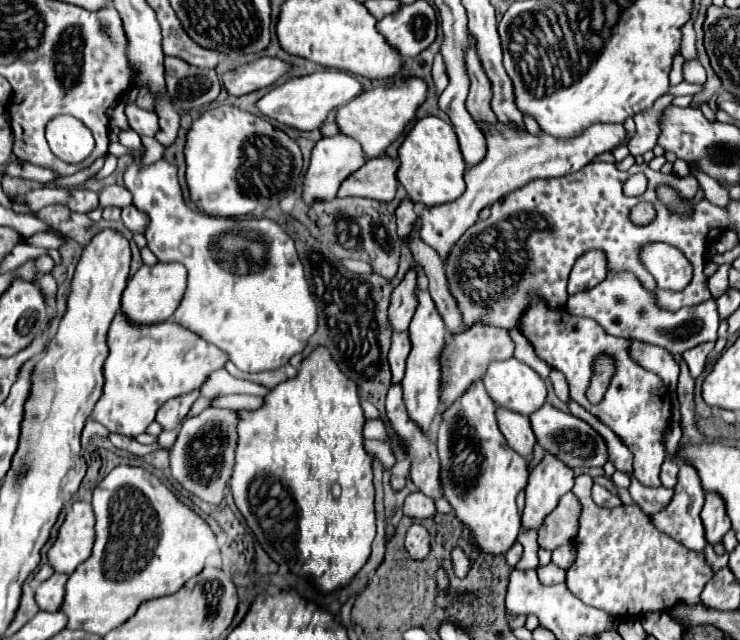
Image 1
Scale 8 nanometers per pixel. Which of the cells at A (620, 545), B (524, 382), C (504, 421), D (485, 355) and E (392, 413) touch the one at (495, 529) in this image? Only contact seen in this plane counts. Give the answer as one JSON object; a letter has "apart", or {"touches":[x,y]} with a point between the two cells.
{"A":"apart","B":{"touches":[487,393]},"C":{"touches":[505,438]},"D":{"touches":[464,392]},"E":{"touches":[440,466]}}

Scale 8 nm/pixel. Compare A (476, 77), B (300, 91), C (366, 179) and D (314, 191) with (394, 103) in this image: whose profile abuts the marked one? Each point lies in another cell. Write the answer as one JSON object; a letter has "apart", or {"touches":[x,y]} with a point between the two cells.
{"A":"apart","B":{"touches":[347,102]},"C":{"touches":[376,156]},"D":{"touches":[357,142]}}

